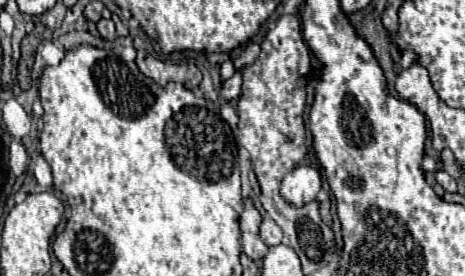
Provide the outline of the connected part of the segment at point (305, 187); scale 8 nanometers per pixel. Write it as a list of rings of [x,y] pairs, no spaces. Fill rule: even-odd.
[[[296,166],[292,172],[288,172],[282,180],[280,194],[290,206],[304,206],[312,202],[322,188],[322,176],[312,166]]]

